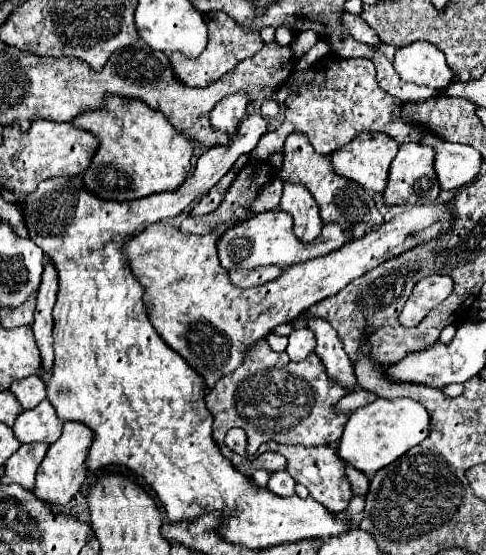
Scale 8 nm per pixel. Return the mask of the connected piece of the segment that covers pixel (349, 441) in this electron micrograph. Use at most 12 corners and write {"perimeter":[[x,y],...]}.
{"perimeter":[[420,402],[350,412],[338,454],[366,476],[430,432]]}

